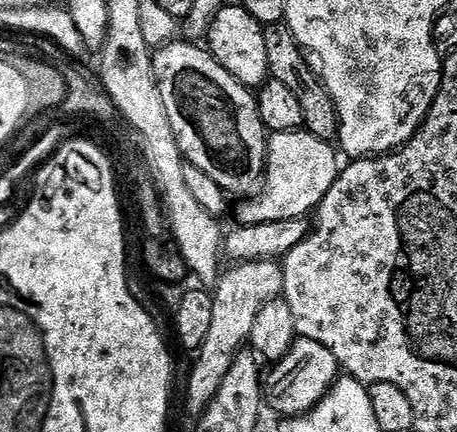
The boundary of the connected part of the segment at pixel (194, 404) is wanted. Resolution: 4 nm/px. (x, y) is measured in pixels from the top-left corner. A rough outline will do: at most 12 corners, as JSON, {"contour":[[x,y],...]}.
{"contour":[[278,261],[239,262],[214,283],[187,406],[201,415],[283,292]]}

